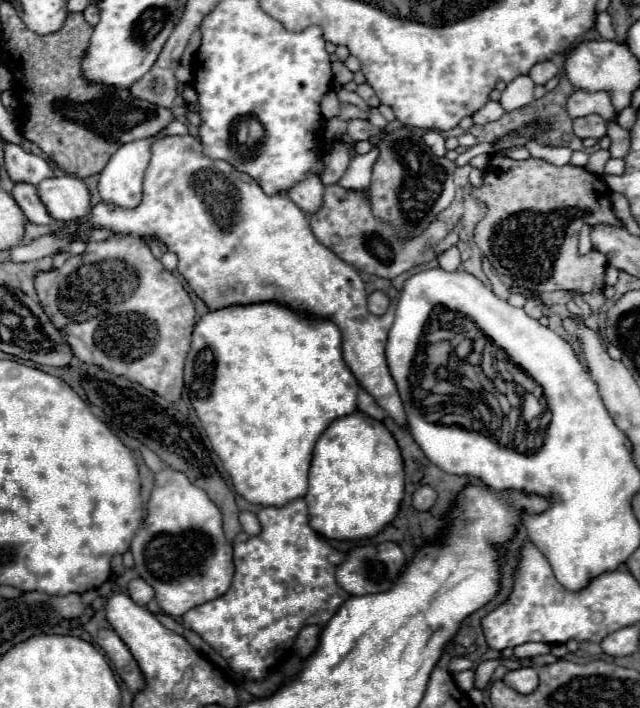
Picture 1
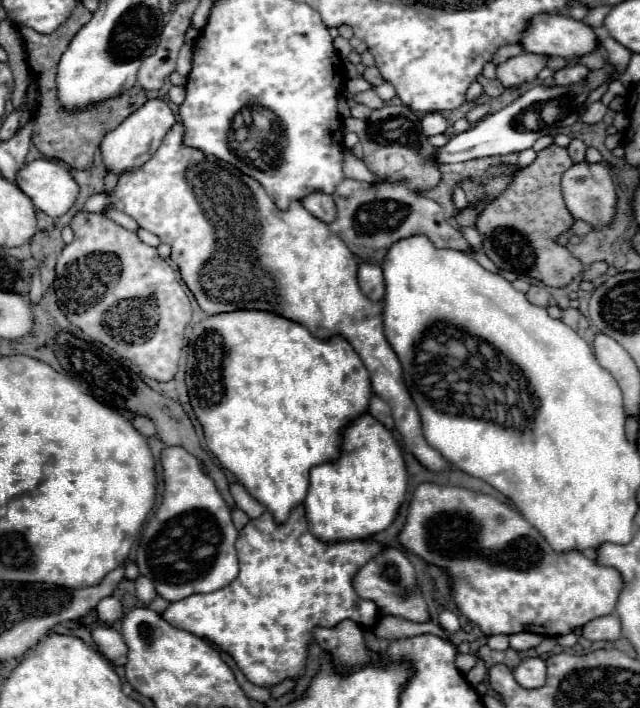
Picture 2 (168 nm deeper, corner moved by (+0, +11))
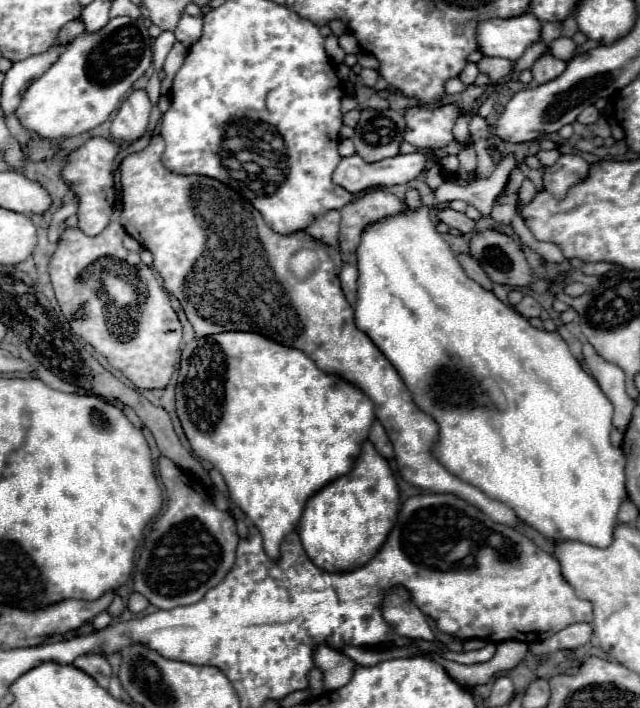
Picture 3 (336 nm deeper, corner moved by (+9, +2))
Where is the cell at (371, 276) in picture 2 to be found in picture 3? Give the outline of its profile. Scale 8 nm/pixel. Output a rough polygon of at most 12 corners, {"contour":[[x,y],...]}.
{"contour":[[344,264],[340,272],[346,300],[356,304],[358,268]]}

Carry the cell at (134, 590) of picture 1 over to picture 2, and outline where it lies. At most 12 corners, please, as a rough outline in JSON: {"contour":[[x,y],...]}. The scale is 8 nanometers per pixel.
{"contour":[[147,577],[135,581],[137,599],[151,603],[155,599],[155,587]]}

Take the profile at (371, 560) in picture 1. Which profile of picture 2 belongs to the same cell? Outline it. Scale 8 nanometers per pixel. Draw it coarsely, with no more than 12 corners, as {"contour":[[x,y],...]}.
{"contour":[[387,547],[357,571],[355,591],[383,615],[429,621],[415,569]]}

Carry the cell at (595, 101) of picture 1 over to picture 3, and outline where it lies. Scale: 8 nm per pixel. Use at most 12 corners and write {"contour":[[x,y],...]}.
{"contour":[[542,56],[532,64],[536,84],[558,78],[568,64]]}

